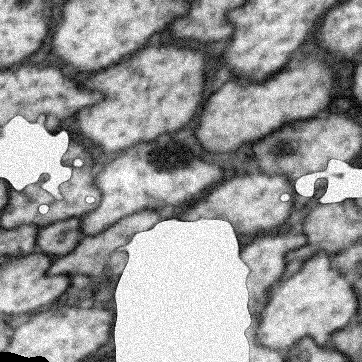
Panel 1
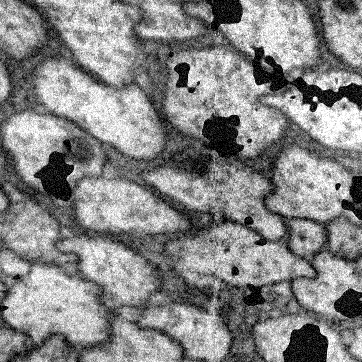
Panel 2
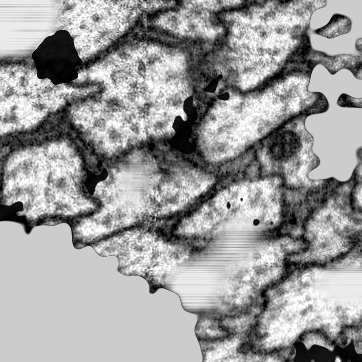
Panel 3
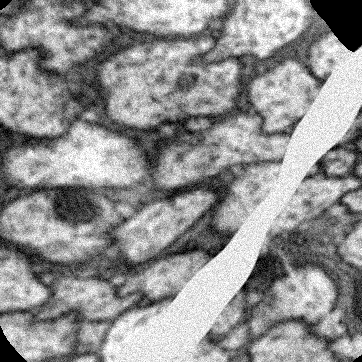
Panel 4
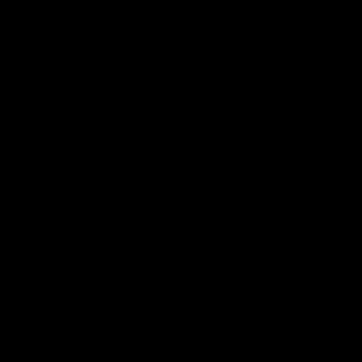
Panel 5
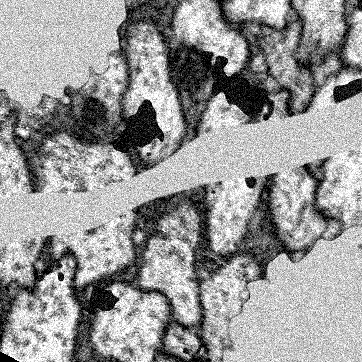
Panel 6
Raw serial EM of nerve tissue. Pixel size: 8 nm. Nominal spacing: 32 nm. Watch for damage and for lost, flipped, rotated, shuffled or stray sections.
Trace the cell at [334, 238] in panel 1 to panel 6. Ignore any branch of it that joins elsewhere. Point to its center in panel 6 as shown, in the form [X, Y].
[295, 77]

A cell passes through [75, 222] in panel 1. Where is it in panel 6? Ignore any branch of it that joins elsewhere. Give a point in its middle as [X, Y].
[185, 342]

